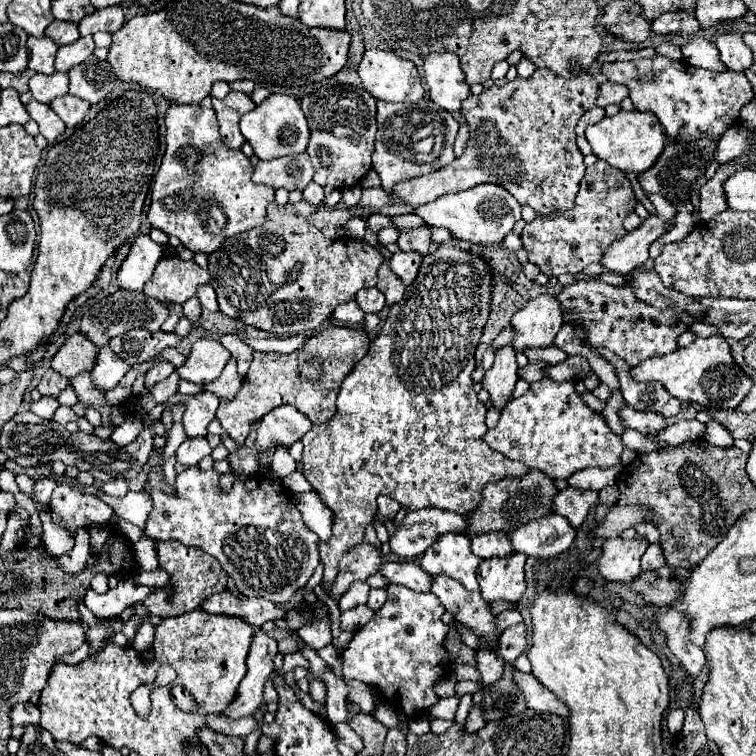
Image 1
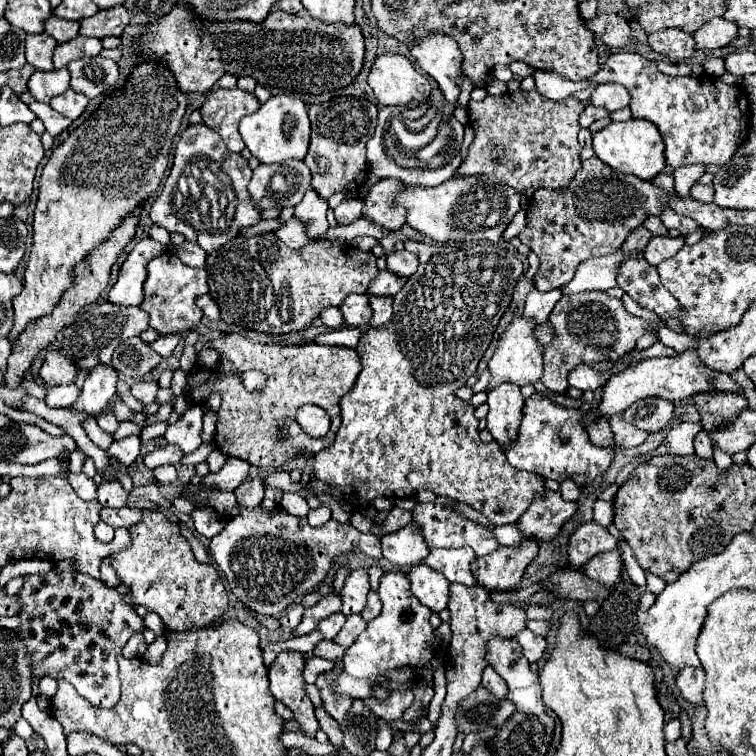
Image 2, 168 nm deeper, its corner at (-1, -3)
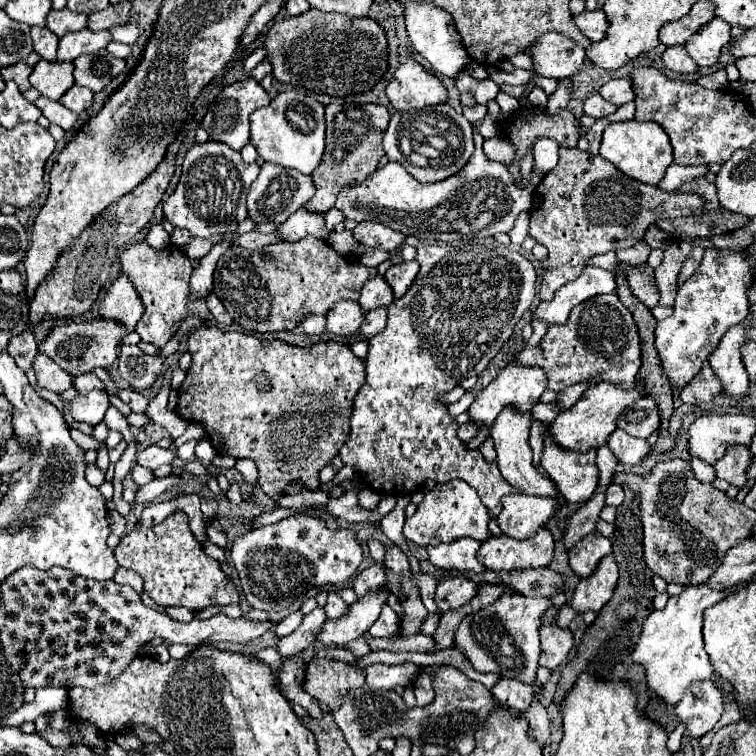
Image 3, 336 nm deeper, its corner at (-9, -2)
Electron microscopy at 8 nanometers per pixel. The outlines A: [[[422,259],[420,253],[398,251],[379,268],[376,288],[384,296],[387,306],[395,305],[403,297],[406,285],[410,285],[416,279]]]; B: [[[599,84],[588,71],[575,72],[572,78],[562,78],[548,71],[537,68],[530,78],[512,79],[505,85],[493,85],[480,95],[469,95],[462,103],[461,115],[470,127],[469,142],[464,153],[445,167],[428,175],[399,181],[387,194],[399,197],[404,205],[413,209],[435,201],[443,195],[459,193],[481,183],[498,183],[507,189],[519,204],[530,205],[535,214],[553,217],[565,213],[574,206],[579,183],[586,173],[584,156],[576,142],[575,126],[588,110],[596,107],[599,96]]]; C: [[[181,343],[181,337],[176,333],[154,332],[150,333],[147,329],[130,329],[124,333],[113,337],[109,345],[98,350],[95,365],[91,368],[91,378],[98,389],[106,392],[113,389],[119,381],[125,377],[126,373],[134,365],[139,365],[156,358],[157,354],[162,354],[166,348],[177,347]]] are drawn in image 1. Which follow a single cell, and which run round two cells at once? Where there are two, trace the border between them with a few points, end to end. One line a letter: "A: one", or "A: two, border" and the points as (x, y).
A: two, border (388, 260), (388, 268), (406, 284)
B: one
C: two, border (108, 345), (119, 356), (131, 366)

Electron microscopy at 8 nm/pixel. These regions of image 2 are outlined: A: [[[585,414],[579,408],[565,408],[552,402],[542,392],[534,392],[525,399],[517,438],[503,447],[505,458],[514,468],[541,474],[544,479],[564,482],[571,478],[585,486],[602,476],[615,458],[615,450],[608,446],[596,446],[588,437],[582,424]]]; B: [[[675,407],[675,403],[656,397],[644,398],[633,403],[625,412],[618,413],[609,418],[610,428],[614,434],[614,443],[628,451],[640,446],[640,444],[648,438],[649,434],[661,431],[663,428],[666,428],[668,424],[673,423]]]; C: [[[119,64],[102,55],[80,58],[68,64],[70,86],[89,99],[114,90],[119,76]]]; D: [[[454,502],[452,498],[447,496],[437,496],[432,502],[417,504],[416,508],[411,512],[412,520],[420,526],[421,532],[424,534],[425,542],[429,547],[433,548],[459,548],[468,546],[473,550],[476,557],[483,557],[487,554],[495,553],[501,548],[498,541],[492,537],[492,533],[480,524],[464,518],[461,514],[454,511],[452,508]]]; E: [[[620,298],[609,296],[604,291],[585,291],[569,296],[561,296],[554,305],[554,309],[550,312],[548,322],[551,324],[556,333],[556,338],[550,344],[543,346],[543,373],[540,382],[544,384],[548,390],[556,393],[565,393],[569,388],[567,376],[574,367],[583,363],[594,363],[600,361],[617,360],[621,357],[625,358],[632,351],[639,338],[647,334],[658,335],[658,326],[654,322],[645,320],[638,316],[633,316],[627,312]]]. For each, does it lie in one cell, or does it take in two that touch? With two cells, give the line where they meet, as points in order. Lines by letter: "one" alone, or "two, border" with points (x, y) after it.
A: one
B: two, border (623, 413), (622, 416), (626, 420), (637, 427), (651, 432)
C: one
D: one
E: one

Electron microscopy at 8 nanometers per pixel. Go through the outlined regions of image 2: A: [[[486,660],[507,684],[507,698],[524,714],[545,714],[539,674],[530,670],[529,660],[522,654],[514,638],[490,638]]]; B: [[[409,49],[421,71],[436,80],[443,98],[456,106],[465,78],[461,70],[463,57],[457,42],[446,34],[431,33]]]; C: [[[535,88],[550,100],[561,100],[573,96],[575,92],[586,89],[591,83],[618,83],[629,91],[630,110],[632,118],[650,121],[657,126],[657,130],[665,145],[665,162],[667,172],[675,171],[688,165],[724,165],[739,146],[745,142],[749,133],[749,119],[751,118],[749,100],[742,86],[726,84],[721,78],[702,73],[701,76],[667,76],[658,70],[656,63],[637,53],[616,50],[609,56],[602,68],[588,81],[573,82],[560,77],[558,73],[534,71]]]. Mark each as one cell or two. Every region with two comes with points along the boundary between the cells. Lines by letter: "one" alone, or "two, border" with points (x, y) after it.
A: one
B: one
C: one

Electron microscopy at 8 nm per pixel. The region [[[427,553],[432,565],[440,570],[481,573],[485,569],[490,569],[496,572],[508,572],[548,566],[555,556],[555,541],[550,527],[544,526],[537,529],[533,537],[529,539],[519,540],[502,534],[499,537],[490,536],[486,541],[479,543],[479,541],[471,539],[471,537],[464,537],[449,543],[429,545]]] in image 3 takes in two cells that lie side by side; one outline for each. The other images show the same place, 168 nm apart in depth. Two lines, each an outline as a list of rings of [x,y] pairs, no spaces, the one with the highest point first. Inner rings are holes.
[[[544,526],[537,529],[533,537],[529,539],[519,540],[502,534],[499,537],[490,536],[486,541],[481,542],[481,547],[477,552],[477,559],[486,569],[492,571],[508,572],[522,569],[537,569],[538,567],[546,567],[551,563],[555,556],[555,541],[551,533],[550,527]]]
[[[464,537],[449,543],[429,545],[427,553],[434,567],[442,570],[473,571],[481,573],[486,569],[477,559],[479,541]]]

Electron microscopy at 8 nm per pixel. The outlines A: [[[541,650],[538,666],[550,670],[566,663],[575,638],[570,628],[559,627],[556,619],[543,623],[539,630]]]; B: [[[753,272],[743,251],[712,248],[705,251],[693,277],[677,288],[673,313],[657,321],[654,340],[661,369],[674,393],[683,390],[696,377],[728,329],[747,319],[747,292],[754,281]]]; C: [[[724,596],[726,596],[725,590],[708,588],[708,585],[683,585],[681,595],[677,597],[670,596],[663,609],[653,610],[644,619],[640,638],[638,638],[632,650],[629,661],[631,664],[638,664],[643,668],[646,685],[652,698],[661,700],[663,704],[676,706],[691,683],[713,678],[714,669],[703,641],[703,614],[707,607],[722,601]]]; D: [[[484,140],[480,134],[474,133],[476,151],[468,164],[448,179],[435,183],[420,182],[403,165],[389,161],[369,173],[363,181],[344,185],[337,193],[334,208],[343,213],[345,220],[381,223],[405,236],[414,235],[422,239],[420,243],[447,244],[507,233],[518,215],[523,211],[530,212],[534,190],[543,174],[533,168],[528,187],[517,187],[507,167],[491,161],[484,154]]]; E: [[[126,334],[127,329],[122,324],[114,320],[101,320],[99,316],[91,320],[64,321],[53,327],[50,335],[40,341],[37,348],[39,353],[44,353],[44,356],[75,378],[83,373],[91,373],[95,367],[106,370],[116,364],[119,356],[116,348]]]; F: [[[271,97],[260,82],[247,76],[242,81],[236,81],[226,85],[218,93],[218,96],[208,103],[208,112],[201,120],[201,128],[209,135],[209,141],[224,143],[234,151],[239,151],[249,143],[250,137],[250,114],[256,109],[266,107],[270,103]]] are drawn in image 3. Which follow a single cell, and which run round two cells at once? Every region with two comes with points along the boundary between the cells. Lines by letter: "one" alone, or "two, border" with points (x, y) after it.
A: one
B: one
C: one
D: one
E: one
F: one

